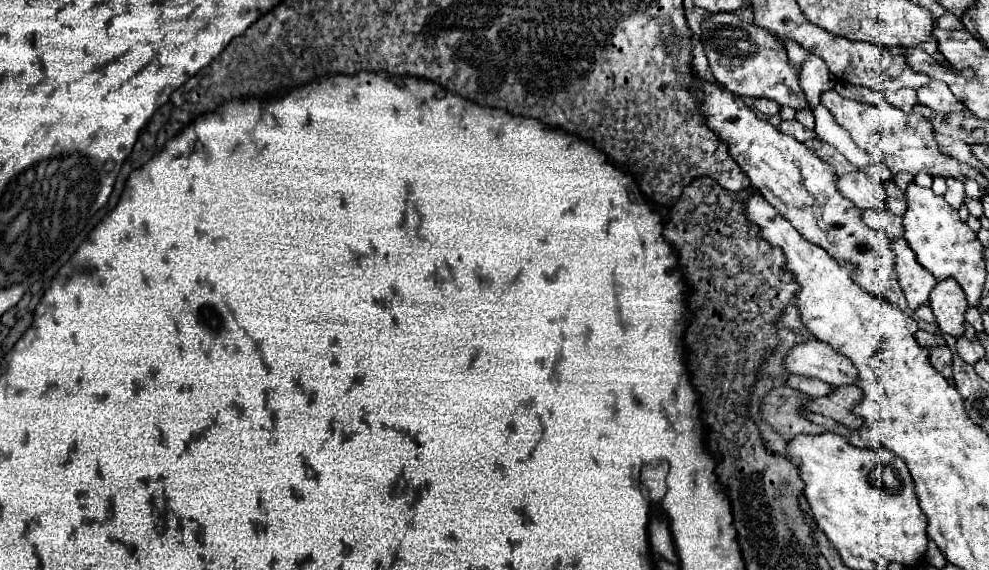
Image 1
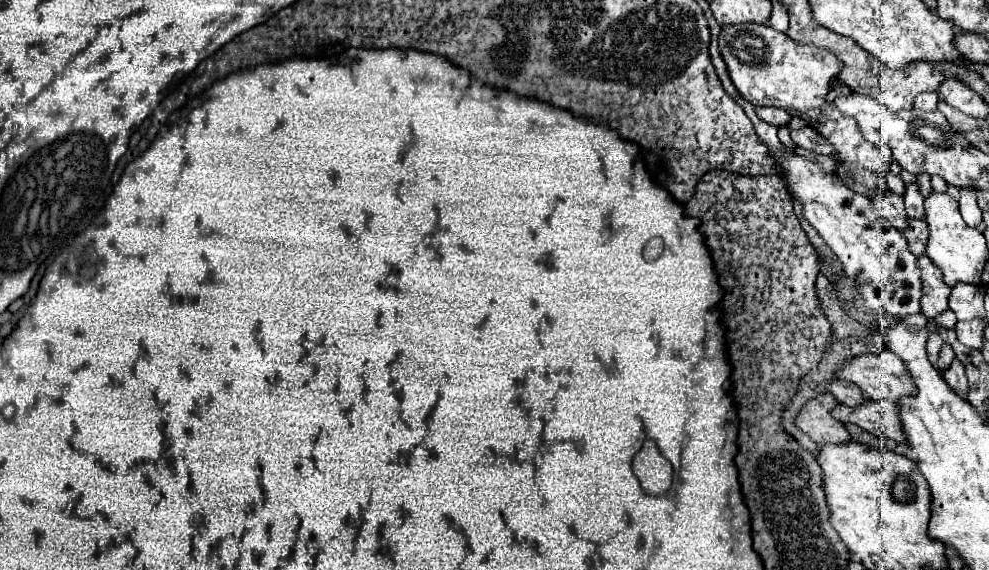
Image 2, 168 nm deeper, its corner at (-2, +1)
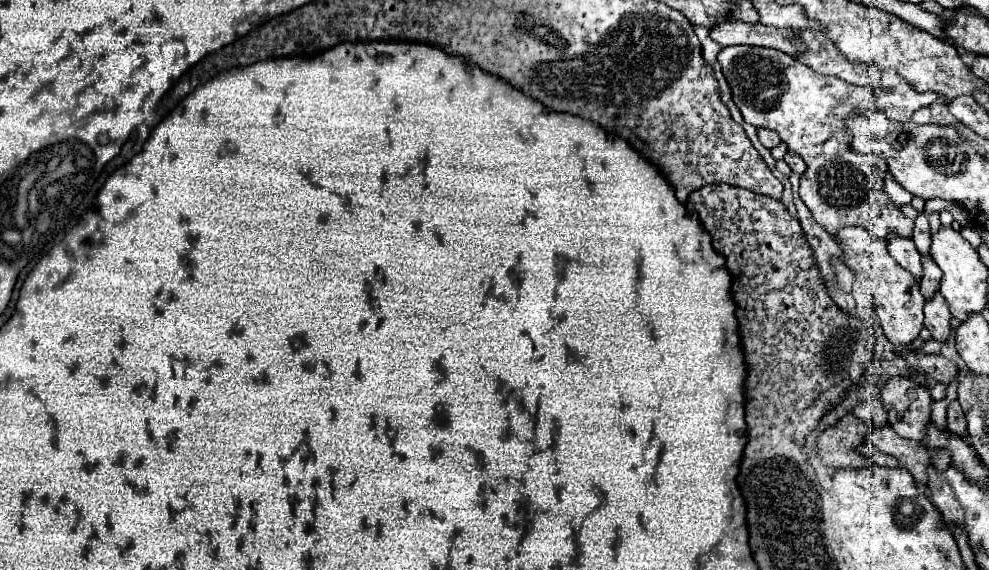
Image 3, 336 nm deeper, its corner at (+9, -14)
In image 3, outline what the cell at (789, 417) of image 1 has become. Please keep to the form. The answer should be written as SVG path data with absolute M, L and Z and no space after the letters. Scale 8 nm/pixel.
M852 414L844 416L822 432L816 440L816 450L820 460L828 468L858 468L866 464L866 458L860 456L854 448L864 442L864 436L870 432L870 426L856 420Z

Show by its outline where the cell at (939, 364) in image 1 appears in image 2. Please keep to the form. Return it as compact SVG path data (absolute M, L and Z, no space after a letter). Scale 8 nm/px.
M953 361L951 367L945 371L945 381L947 385L961 397L961 399L967 399L967 391L969 391L969 385L967 385L967 375L965 375L965 369L961 365L961 361Z

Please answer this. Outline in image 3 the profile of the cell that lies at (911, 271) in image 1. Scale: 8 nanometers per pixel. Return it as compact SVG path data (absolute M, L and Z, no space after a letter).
M936 292L932 298L924 302L924 326L930 330L934 340L946 342L950 336L950 310L946 308L946 302L940 292Z

